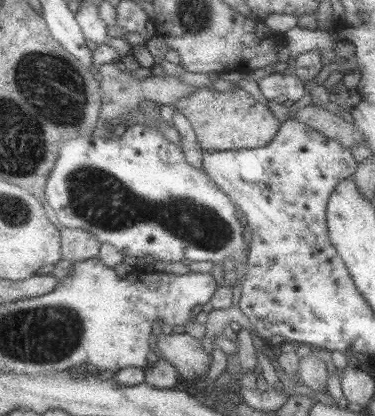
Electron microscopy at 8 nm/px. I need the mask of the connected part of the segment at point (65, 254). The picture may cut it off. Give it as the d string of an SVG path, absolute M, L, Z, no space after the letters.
M60 227L62 257L70 262L78 262L95 257L102 244L95 234L81 228Z

